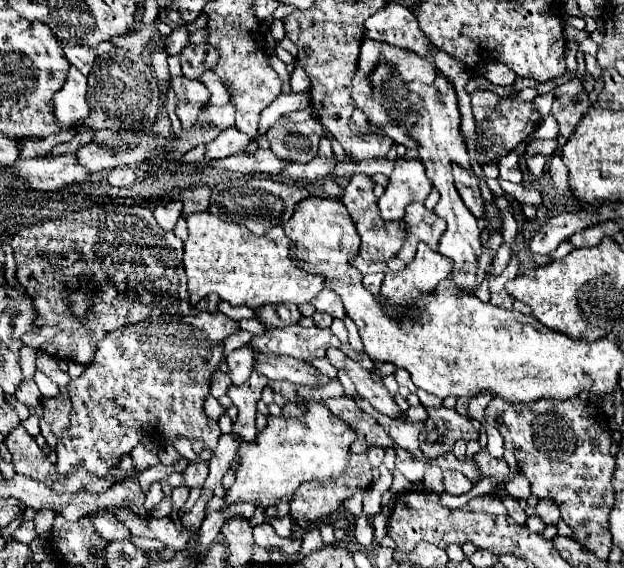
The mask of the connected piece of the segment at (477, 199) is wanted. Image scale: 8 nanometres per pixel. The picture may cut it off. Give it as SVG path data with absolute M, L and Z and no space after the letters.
M453 165L453 177L455 177L455 187L457 187L463 203L477 219L481 219L483 197L481 197L481 187L479 187L479 177L473 171L463 169L459 165Z

